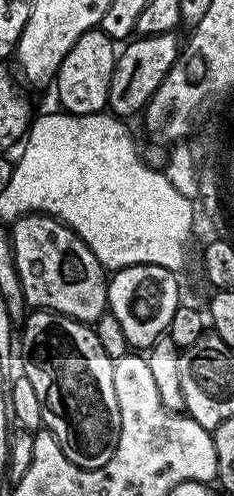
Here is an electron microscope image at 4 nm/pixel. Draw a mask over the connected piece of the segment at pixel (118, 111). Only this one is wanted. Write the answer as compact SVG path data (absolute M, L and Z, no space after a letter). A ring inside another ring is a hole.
M167 31L161 35L145 35L123 44L116 56L114 73L110 77L107 110L117 117L139 116L147 107L150 97L162 85L166 73L175 65L182 50L179 34Z

